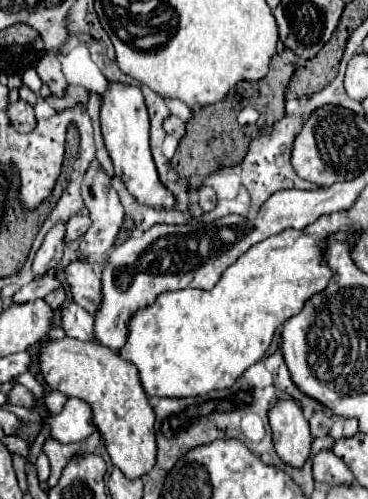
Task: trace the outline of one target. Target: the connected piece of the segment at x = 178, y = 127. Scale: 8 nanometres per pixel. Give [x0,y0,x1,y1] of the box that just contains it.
[164,115,186,139]

